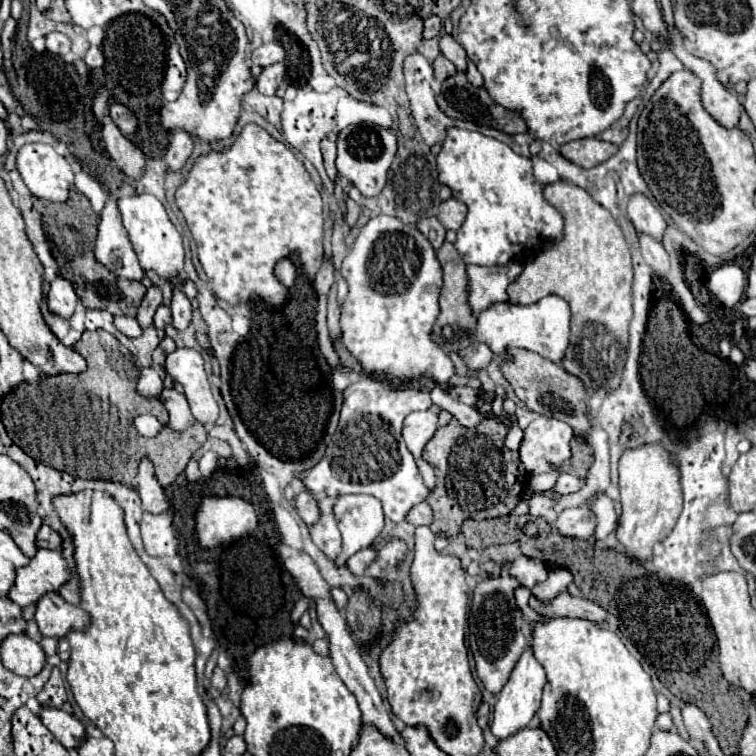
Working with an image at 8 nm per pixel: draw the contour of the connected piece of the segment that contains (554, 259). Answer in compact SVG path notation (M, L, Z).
M554 182L544 186L544 198L564 216L564 240L560 244L544 248L530 260L522 274L512 286L508 286L508 296L512 304L534 304L548 294L556 294L570 304L572 324L570 324L570 346L562 358L562 368L568 374L580 378L588 392L598 392L606 388L608 392L616 390L622 380L624 364L628 358L628 324L632 320L632 258L630 248L620 232L620 226L614 222L612 214L594 202L586 190L570 182Z

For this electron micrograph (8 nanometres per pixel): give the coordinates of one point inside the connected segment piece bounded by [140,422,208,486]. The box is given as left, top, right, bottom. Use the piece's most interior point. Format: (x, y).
(170, 452)

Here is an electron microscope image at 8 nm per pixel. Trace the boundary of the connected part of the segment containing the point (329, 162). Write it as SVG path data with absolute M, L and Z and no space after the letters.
M326 136L326 138L322 138L320 148L322 148L322 156L324 156L324 168L326 168L328 176L330 176L330 180L334 180L336 178L336 166L334 166L334 160L336 160L336 142L330 136Z

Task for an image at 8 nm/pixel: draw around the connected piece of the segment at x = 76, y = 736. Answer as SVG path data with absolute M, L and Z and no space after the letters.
M40 706L38 718L42 724L56 736L56 740L64 748L76 748L76 742L80 742L80 734L86 734L80 720L76 720L72 714L54 708L54 706Z

